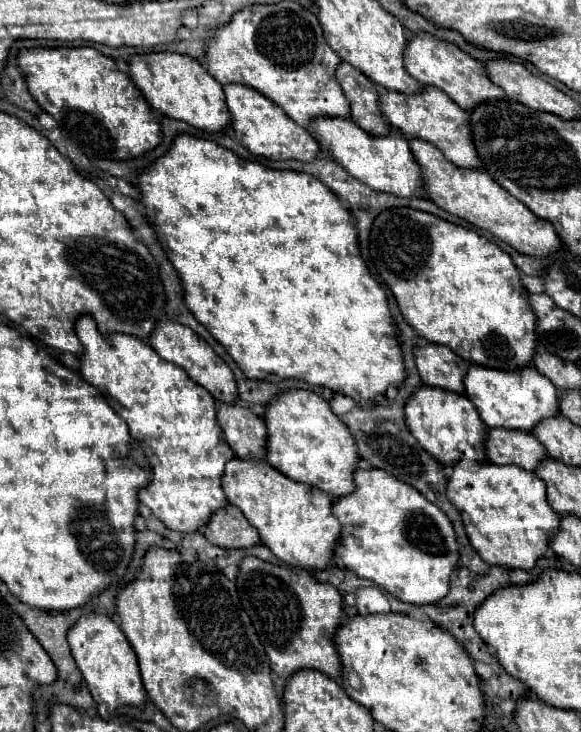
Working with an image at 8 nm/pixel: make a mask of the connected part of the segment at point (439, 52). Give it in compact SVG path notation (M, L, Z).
M424 32L414 34L408 40L408 46L404 52L404 66L416 80L446 92L464 110L472 110L476 108L476 104L484 104L484 100L508 100L504 90L488 78L486 66L482 62L470 58L456 44L442 42L442 40L438 42L436 38Z

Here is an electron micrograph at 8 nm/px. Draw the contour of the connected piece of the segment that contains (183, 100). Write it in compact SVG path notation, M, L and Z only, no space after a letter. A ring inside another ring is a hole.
M140 54L130 60L130 76L146 100L168 118L182 120L204 132L222 132L232 124L222 84L194 58L182 54Z

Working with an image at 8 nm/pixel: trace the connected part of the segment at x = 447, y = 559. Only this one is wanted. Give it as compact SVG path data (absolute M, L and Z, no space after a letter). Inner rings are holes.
M358 470L356 490L338 498L334 516L342 524L336 562L356 576L388 590L400 602L436 604L450 588L450 576L460 564L456 534L448 516L416 488L384 470Z

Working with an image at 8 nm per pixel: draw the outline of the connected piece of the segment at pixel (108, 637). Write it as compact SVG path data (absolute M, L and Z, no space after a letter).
M88 614L80 618L68 632L68 644L92 698L98 704L106 704L108 712L114 712L120 706L146 706L146 690L140 678L136 654L112 618L102 614Z

